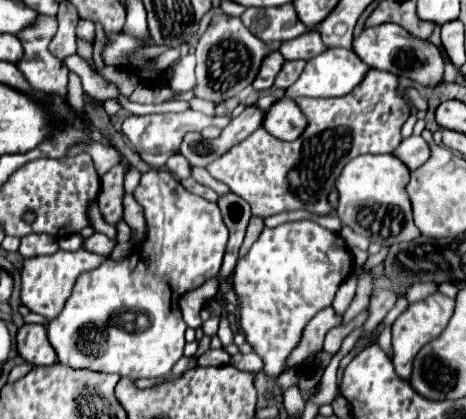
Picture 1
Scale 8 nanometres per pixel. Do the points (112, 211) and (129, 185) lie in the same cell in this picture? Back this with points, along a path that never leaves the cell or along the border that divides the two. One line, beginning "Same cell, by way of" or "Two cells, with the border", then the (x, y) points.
Two cells, with the border (121, 164), (125, 165), (127, 168), (124, 179), (125, 192)

